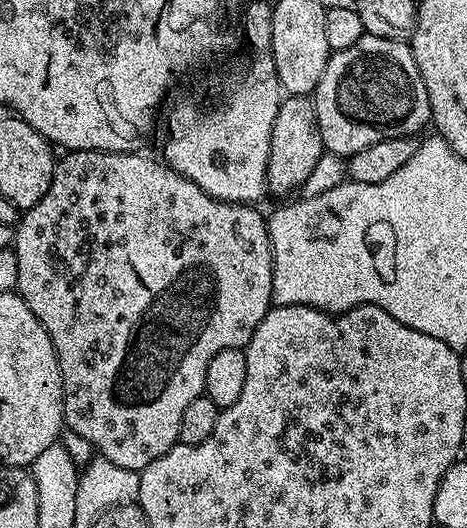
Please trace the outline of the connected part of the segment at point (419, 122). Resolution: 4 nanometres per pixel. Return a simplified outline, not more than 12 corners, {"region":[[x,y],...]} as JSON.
{"region":[[367,33],[331,53],[312,97],[339,156],[421,135],[409,45]]}

